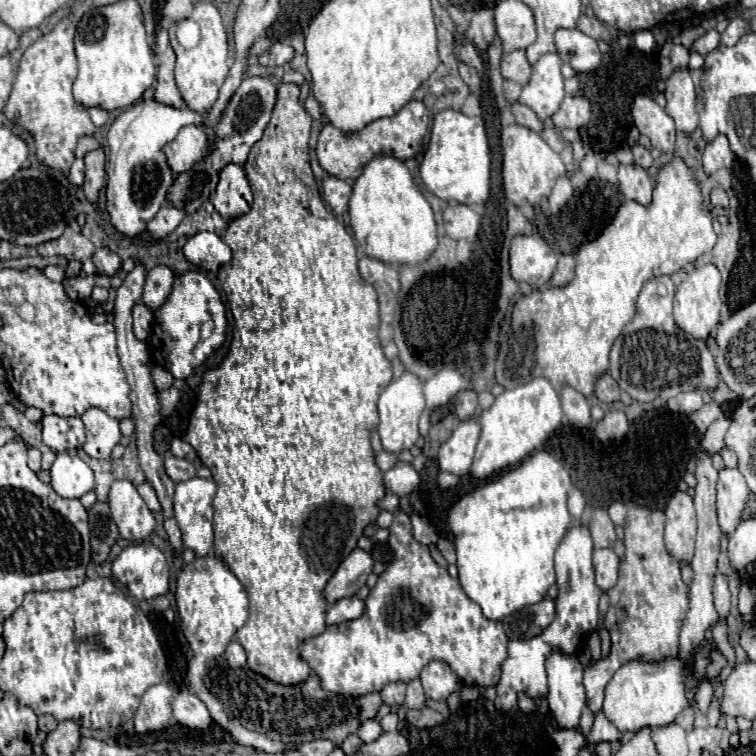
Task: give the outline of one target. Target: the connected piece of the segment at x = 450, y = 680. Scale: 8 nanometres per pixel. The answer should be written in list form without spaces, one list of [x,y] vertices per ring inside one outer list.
[[[438,660],[424,666],[420,674],[420,682],[424,686],[426,698],[430,700],[446,700],[458,688],[456,674],[448,668],[448,664]]]

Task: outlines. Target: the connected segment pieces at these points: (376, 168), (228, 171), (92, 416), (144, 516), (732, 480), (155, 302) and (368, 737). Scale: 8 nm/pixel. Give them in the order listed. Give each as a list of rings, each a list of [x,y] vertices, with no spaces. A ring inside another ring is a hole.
[[[376,156],[354,182],[348,214],[356,240],[364,240],[364,254],[386,264],[416,266],[426,262],[438,246],[430,204],[414,184],[406,164],[394,156]]]
[[[228,164],[220,170],[218,176],[220,176],[220,180],[218,180],[216,192],[212,194],[214,208],[226,220],[248,212],[248,208],[252,204],[252,190],[250,190],[244,166]]]
[[[98,408],[84,412],[82,422],[86,426],[86,442],[82,450],[92,458],[110,458],[112,448],[120,442],[120,424]]]
[[[114,480],[110,486],[108,504],[112,520],[116,522],[122,538],[130,542],[140,542],[154,532],[154,514],[148,510],[132,482]]]
[[[724,468],[720,470],[718,478],[718,524],[722,534],[734,534],[736,526],[742,520],[742,510],[748,500],[748,486],[744,476],[738,472],[738,468]]]
[[[156,266],[146,276],[146,286],[142,294],[142,302],[150,312],[156,312],[172,292],[172,272],[166,266]]]
[[[364,720],[356,734],[360,736],[362,742],[372,742],[382,734],[382,728],[380,728],[380,724],[376,720]]]

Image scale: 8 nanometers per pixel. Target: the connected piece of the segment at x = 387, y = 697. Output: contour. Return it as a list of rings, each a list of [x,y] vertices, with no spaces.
[[[394,682],[394,684],[386,684],[380,692],[384,704],[388,706],[398,706],[404,704],[404,692],[406,692],[406,684],[404,682]]]

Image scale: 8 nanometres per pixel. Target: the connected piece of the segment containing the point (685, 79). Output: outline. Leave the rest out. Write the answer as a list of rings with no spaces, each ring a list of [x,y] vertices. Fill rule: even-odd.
[[[676,70],[666,82],[666,112],[676,122],[680,132],[694,132],[698,128],[696,90],[688,70]]]

